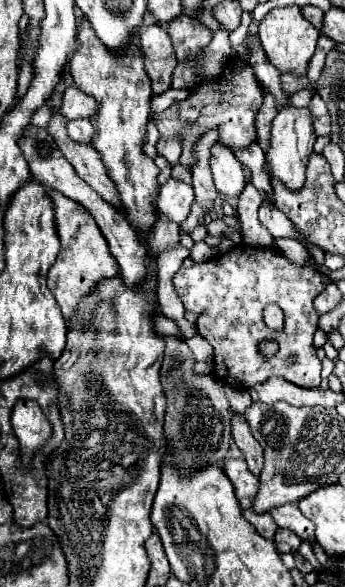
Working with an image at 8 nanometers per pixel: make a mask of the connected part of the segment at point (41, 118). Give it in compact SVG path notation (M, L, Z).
M42 106L36 110L36 114L32 116L32 124L34 126L40 126L40 128L48 128L48 122L50 122L50 116L52 116L52 110L50 106Z

